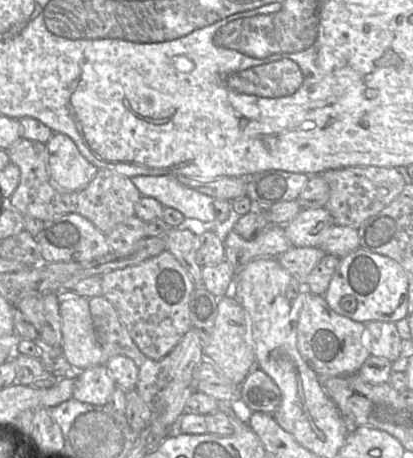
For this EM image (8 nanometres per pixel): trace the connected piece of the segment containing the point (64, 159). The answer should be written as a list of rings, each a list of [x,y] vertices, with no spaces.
[[[54,133],[46,142],[51,185],[60,193],[84,189],[98,172],[79,151],[75,142],[63,133]]]

